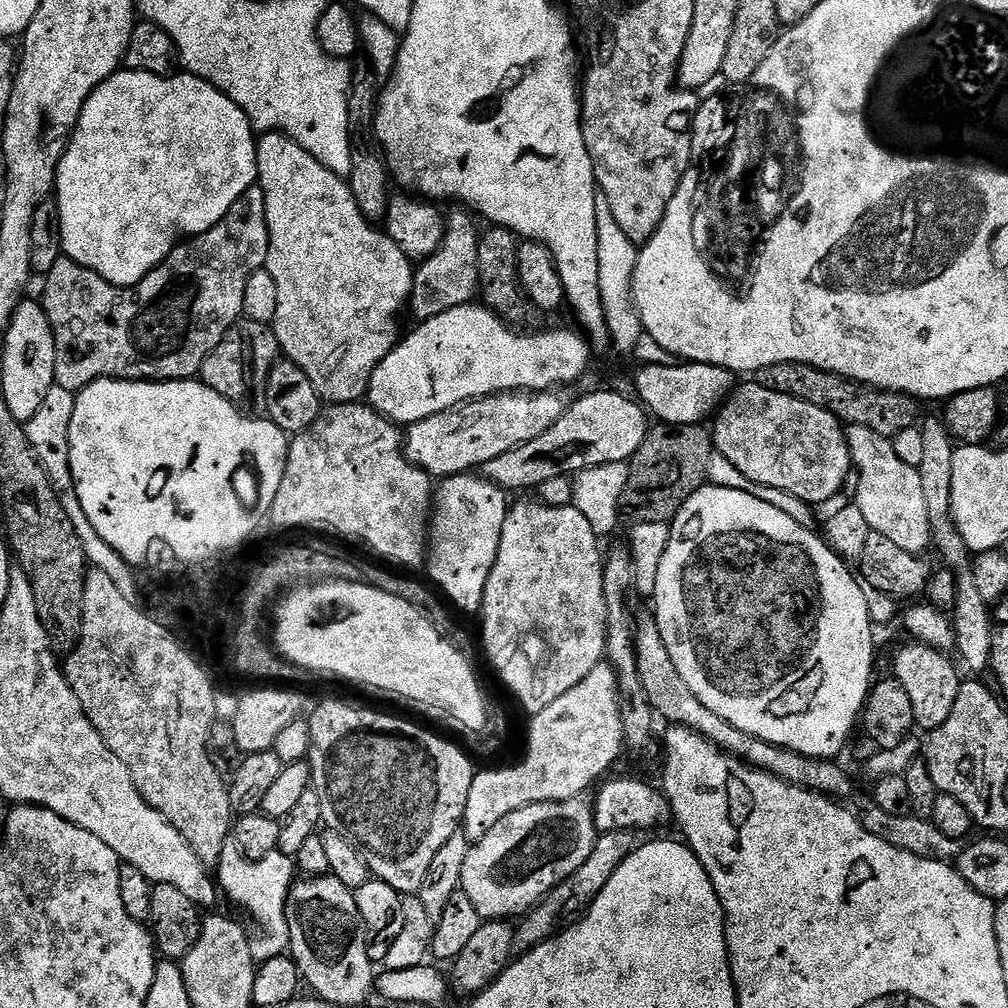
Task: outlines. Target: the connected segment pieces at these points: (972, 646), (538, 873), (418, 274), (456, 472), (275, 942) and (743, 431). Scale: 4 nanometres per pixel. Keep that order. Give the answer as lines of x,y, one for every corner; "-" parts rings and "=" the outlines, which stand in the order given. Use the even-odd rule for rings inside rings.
939,415
932,416
922,424
922,443
924,456
920,467
922,478
922,494
926,498
926,514
930,514
932,527
931,547
941,556
943,567
950,569
956,575
956,605
951,610
952,625
956,635
955,651
960,652
964,659
963,667
969,668
969,673
987,673
992,666
992,638
994,635
994,612
982,598
972,573
973,557
968,551
962,534
952,520
952,487
954,486
954,454
957,445
954,437
948,431
948,425
-
925,423
925,424
924,424
=
584,798
514,810
469,847
460,891
470,898
481,921
519,918
590,858
597,835
591,803
=
460,210
449,215
444,229
444,241
429,260
423,261
415,269
412,277
412,299
410,312
416,315
417,321
429,320
438,314
446,314
446,310
454,310
463,304
471,304
477,299
481,289
478,274
478,246
481,233
476,232
473,213
=
556,390
546,392
502,392
499,396
484,396
480,400
470,400
458,408
451,408
448,412
439,412
416,424
409,424
404,438
404,451
408,454
411,464
424,469
433,478
446,476
463,476
473,470
483,469
486,462
494,462
506,450
514,450
526,442
534,442
538,434
546,434
558,418
562,418
566,407
566,400
560,397
=
229,838
226,846
222,846
222,854
218,865
218,888
224,892
240,908
245,908
256,919
264,936
252,940
252,958
257,965
262,965
270,958
278,958
289,951
290,930
286,918
288,891
298,876
298,865
291,856
277,850
274,854
266,854
261,860
247,860
235,840
=
755,382
743,384
733,391
715,413
716,425
711,425
710,431
719,456
726,458
726,462
734,462
734,466
738,466
738,470
742,470
750,482
774,486
774,490
786,490
786,494
794,494
794,498
802,498
813,506
843,493
846,488
844,483
848,475
853,475
854,469
848,449
848,433
839,418
818,406
810,406
810,402
766,390
766,386
758,386

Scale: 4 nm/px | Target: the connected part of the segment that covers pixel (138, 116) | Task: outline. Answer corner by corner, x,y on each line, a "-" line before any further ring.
121,70
102,82
102,86
95,88
82,106
82,114
78,118
76,129
68,138
68,149
64,151
64,157
60,159
56,171
54,199
62,218
63,255
94,270
99,276
106,278
106,282
117,284
119,288
133,288
138,282
142,282
142,278
146,278
146,274
155,270
176,249
177,244
191,237
201,236
203,232
208,232
215,224
222,222
234,202
238,202
238,198
242,198
242,194
246,194
246,190
253,187
258,180
258,136
243,110
225,92
219,92
213,84
207,84
202,78
191,74
176,75
155,76
149,72

